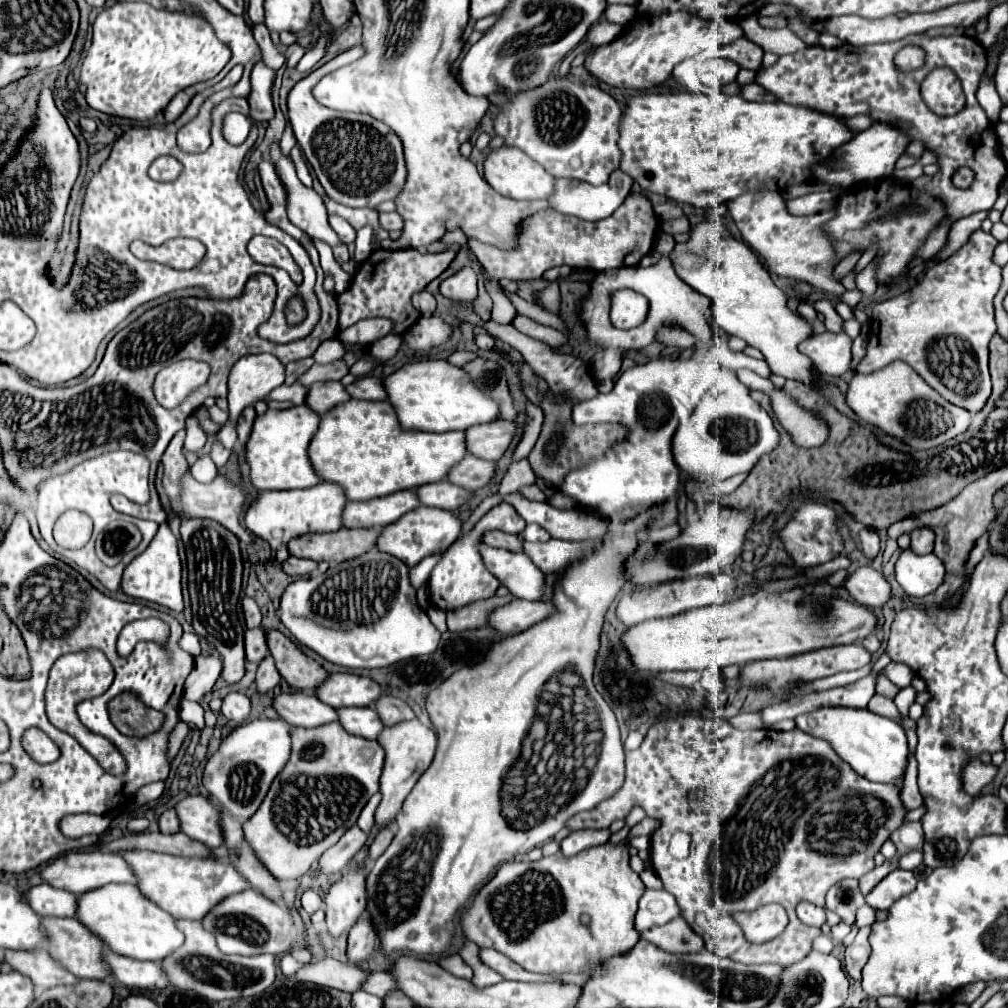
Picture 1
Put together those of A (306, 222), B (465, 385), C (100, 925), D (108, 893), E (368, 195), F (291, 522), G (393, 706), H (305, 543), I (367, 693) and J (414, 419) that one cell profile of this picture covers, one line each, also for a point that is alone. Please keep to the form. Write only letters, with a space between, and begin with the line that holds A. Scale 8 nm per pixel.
A
B J
C D
E
F
G
H
I

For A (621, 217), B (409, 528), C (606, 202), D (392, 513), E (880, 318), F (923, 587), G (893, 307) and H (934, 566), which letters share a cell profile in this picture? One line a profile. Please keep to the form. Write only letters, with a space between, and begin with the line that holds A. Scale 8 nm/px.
A
B
C
D
E G
F H

